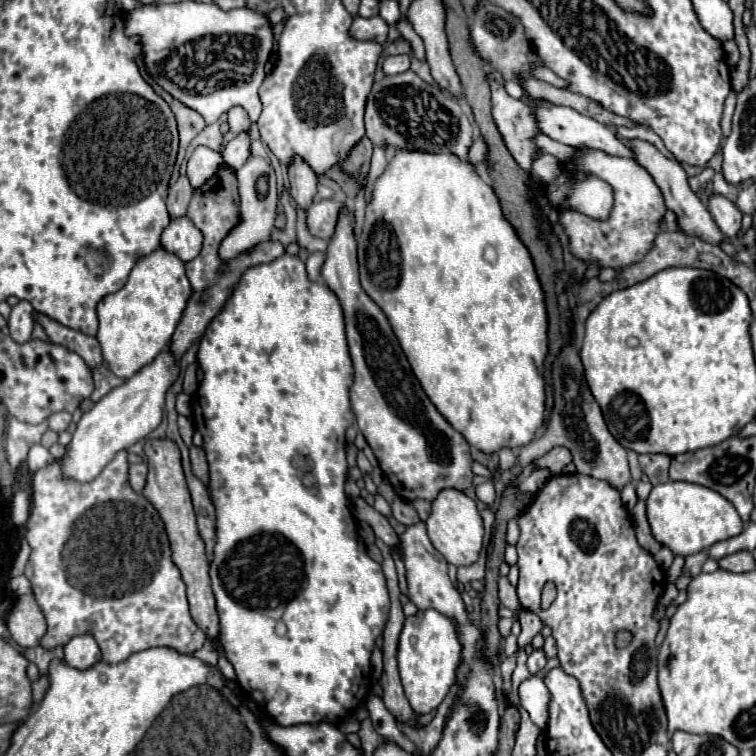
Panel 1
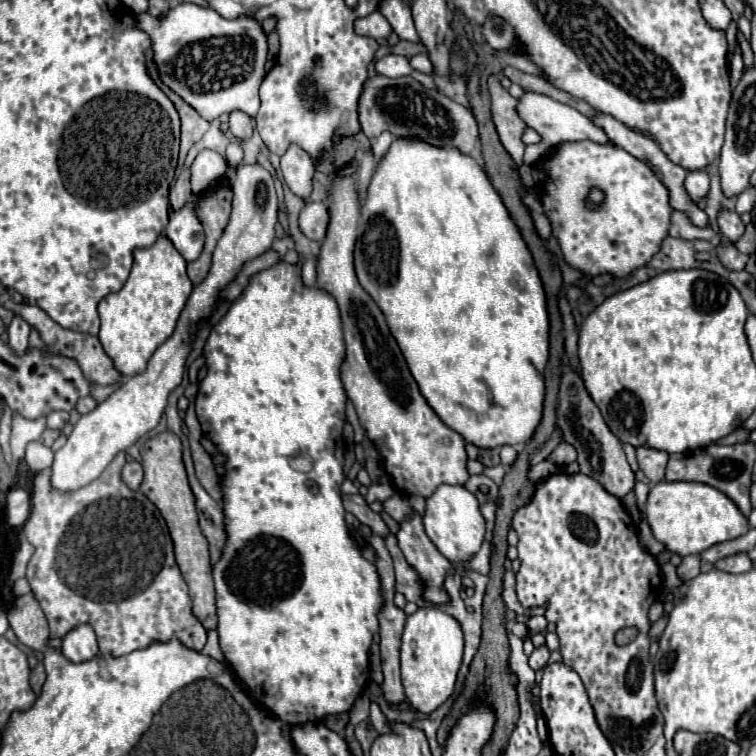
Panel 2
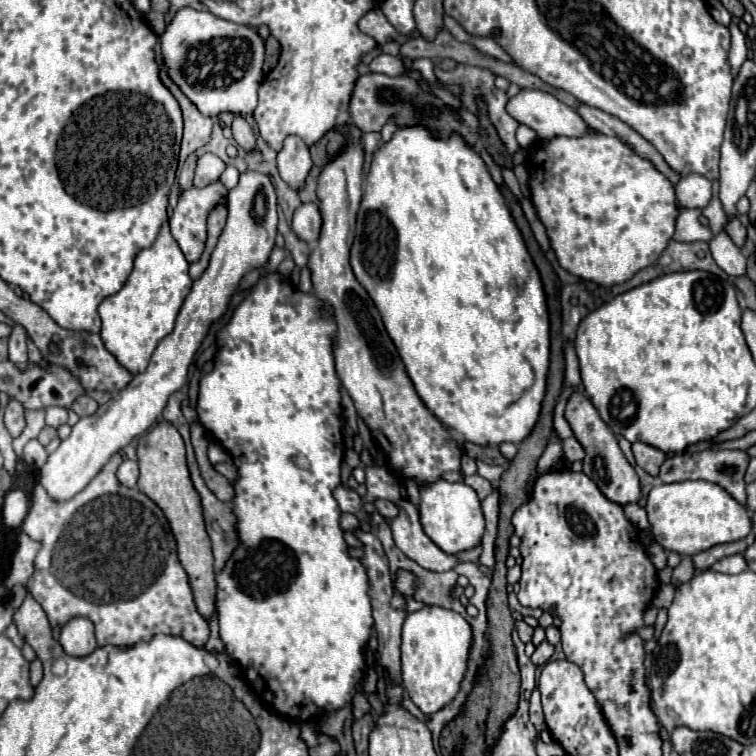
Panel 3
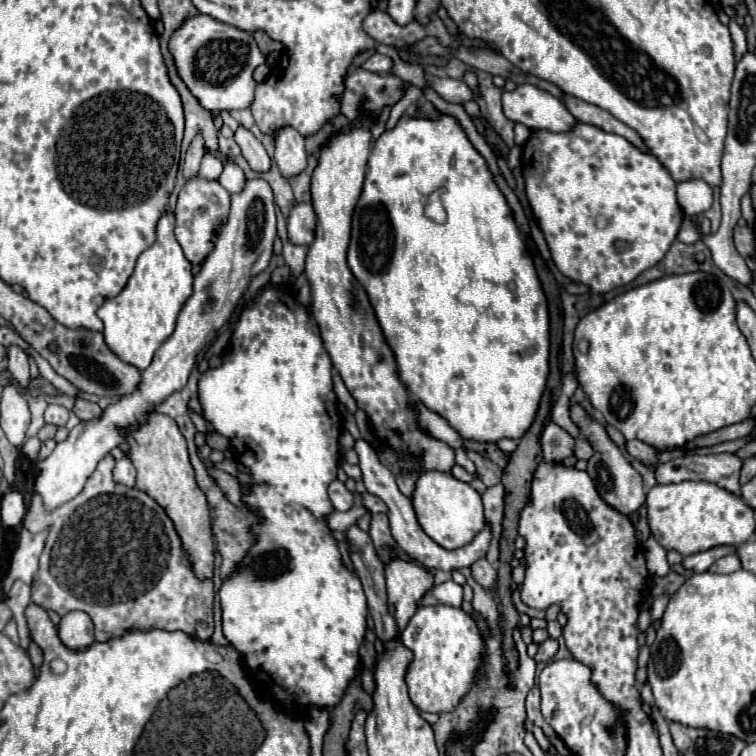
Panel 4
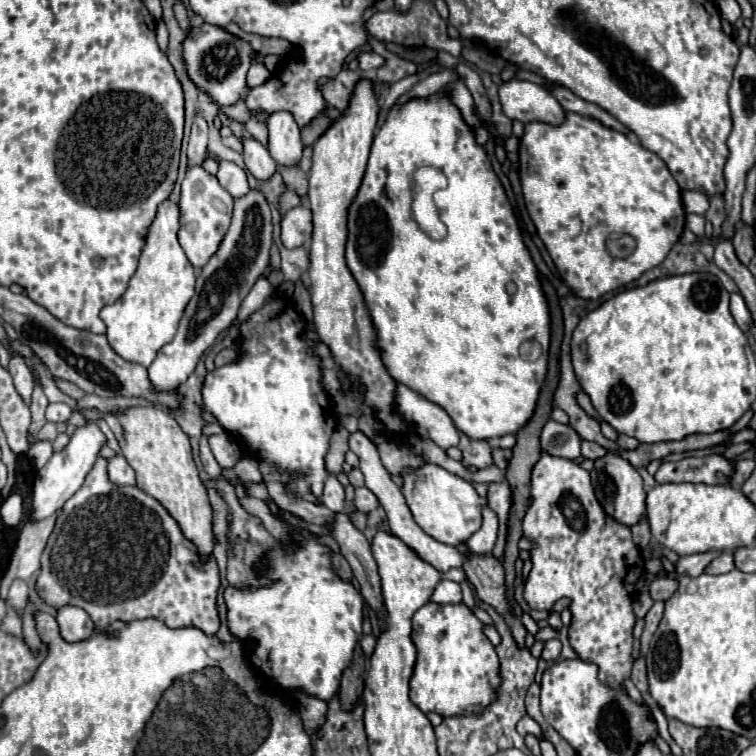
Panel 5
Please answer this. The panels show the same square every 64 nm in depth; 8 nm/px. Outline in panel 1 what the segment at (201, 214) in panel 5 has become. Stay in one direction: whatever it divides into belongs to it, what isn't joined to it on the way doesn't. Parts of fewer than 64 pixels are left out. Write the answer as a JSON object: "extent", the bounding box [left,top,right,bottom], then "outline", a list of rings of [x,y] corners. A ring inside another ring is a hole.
{"extent":[162,216,202,262],"outline":[[[184,216],[180,220],[172,220],[170,226],[162,234],[162,248],[166,252],[176,254],[182,262],[188,262],[196,258],[196,252],[200,252],[202,236],[198,228],[192,228],[192,222]]]}

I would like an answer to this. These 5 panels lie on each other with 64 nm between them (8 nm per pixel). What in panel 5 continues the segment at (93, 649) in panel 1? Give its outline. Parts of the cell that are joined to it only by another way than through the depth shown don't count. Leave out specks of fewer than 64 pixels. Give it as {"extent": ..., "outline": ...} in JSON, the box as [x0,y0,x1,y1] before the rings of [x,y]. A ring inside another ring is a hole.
{"extent":[56,606,94,642],"outline":[[[64,606],[58,610],[56,620],[60,626],[60,634],[66,642],[82,642],[94,634],[94,624],[82,608]]]}

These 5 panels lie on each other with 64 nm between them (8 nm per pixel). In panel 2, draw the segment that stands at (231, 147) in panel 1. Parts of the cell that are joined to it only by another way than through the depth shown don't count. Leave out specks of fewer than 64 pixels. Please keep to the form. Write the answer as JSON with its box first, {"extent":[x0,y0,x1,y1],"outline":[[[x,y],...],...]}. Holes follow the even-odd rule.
{"extent":[226,142,244,168],"outline":[[[234,142],[234,144],[228,144],[226,148],[226,162],[228,162],[228,168],[238,168],[238,164],[242,162],[244,158],[244,150],[242,150],[242,144],[240,142]]]}

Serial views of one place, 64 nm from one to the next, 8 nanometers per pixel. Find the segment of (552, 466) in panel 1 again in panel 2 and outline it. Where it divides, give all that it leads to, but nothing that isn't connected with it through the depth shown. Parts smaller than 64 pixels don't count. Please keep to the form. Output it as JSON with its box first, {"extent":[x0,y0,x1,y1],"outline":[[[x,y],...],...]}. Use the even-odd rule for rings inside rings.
{"extent":[546,442,576,466],"outline":[[[560,442],[546,460],[552,462],[552,464],[556,464],[556,466],[566,466],[566,464],[570,464],[570,462],[576,460],[576,450],[570,444]]]}

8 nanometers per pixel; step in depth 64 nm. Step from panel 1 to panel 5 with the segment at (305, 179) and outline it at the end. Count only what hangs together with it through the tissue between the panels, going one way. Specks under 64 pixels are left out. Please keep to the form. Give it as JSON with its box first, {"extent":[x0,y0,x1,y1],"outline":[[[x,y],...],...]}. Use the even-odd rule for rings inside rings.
{"extent":[266,112,302,166],"outline":[[[274,112],[266,120],[268,132],[270,132],[270,156],[280,166],[298,166],[302,158],[302,138],[300,128],[292,120],[292,114],[288,112]]]}

